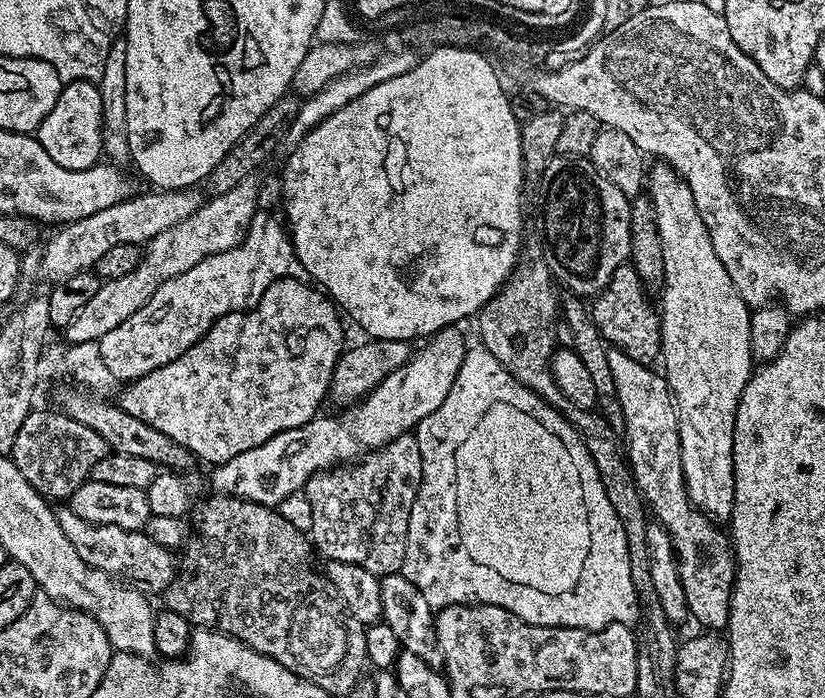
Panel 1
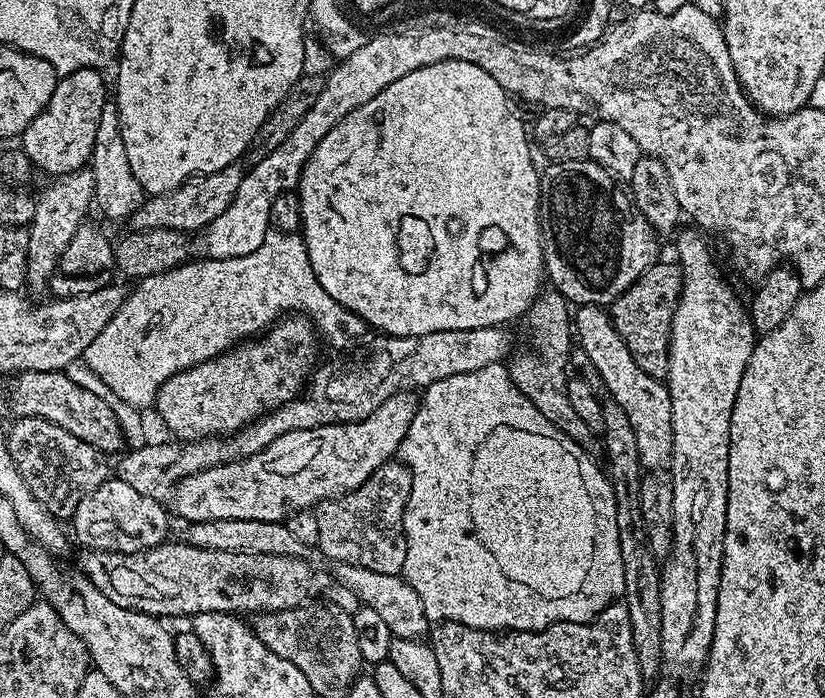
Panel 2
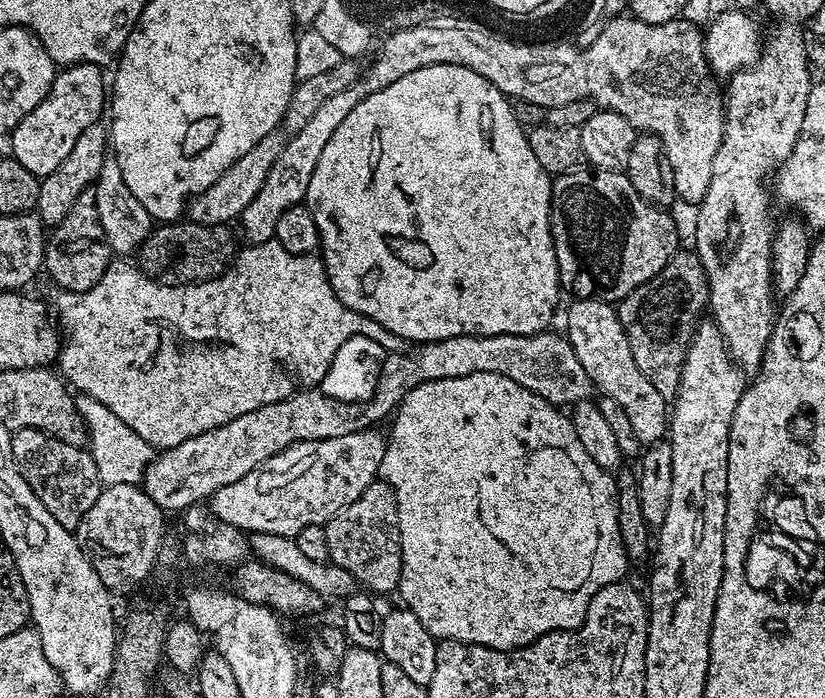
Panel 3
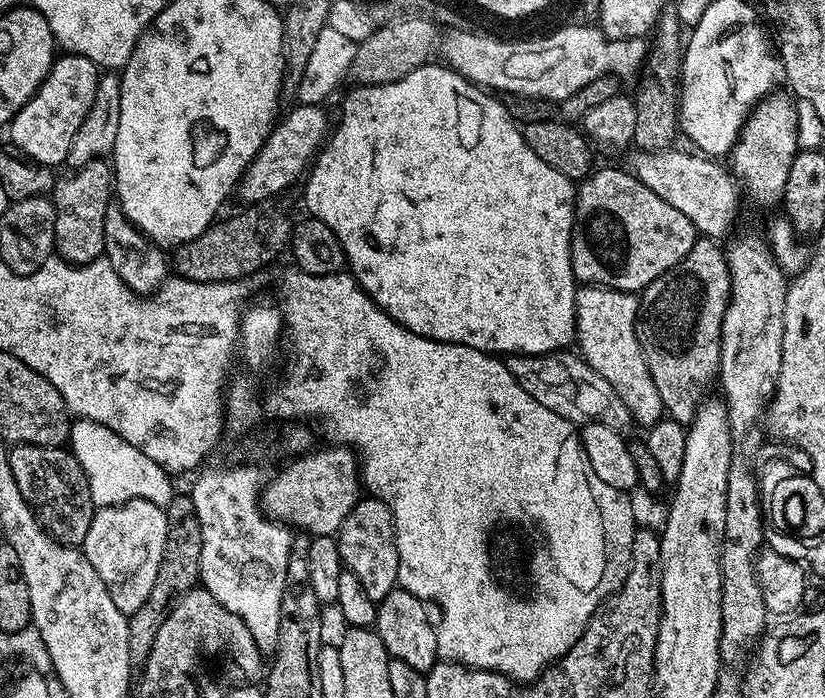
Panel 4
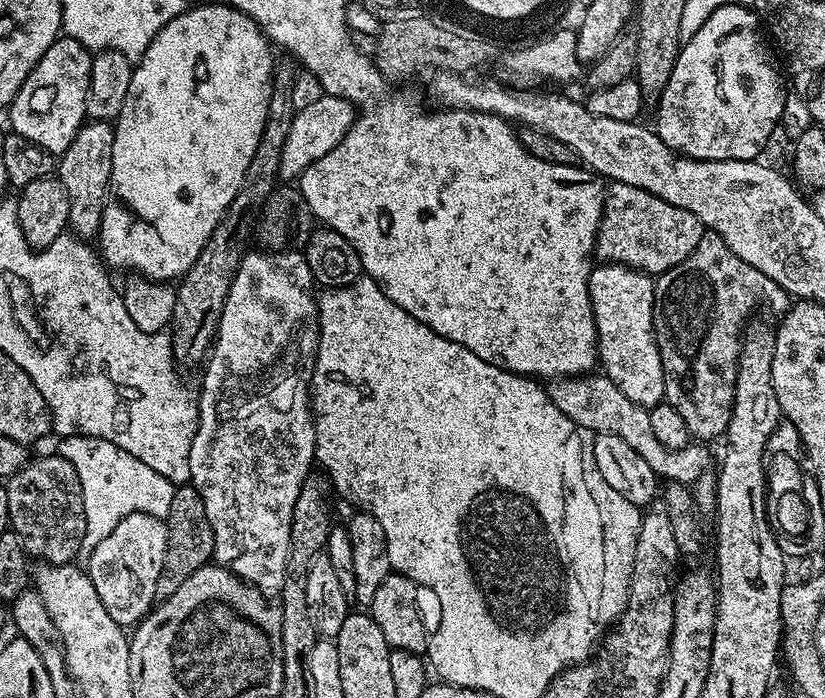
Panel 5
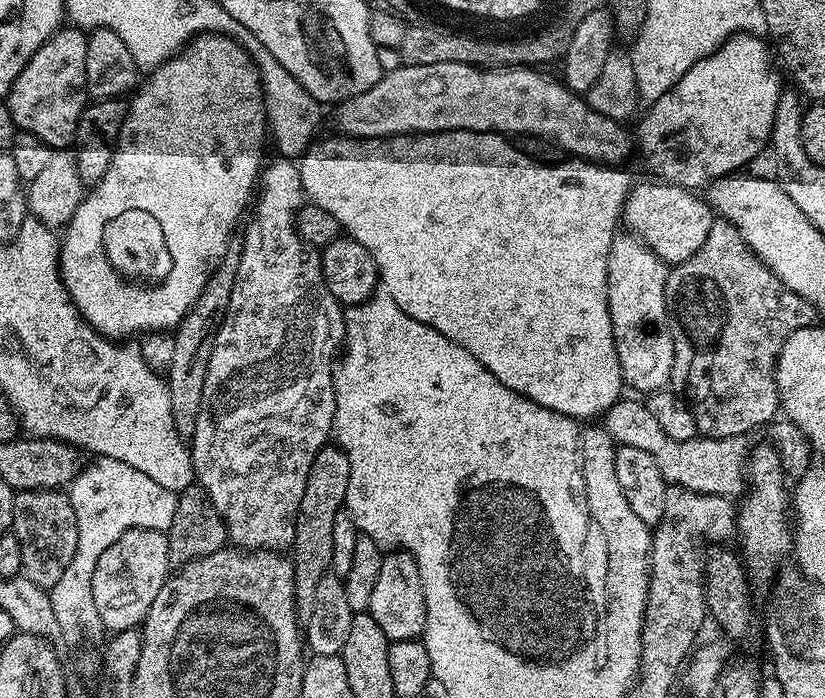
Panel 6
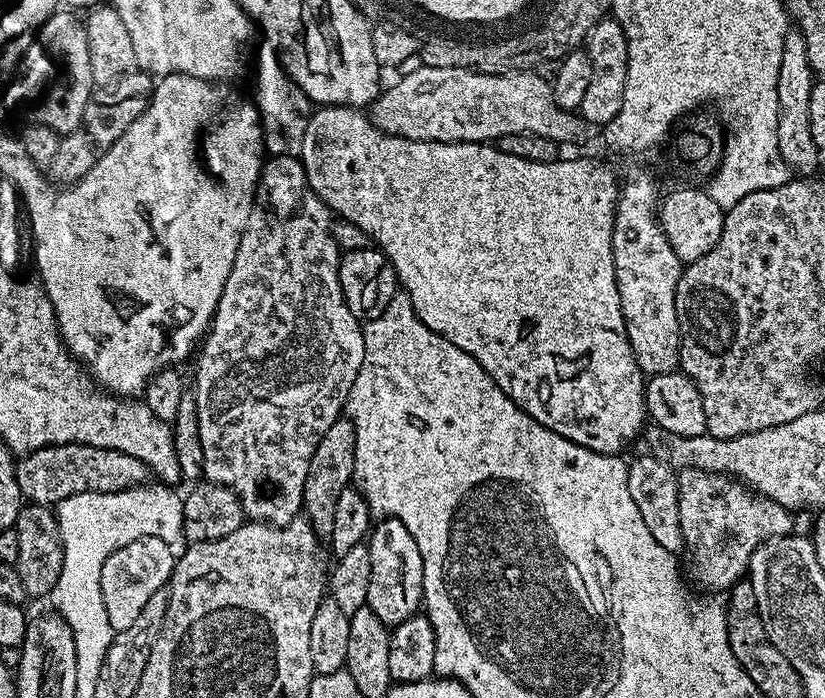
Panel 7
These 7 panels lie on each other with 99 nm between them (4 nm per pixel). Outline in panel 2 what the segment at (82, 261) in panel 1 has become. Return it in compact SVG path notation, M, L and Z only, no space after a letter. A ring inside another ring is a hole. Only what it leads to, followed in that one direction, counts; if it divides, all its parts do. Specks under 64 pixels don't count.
M234 163L205 176L193 176L182 186L163 192L160 196L149 195L130 217L131 227L138 232L165 228L189 234L199 233L207 224L214 222L214 218L218 218L218 214L222 214L226 206L230 206L238 186L246 175L245 169L240 167L239 163Z

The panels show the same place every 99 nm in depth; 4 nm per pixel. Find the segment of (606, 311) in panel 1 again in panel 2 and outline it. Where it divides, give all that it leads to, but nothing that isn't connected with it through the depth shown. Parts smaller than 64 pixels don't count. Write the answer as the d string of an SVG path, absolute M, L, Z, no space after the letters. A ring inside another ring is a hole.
M671 263L652 264L610 305L614 330L618 330L622 342L626 342L626 350L634 354L634 362L638 362L638 367L646 370L650 378L662 381L667 381L668 378L674 310L678 306L684 285L684 274L679 263Z

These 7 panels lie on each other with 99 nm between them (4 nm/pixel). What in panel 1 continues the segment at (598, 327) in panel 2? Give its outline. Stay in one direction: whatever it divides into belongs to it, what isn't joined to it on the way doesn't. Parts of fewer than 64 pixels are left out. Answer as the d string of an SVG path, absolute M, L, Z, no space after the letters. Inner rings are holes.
M608 348L610 370L613 371L614 386L617 387L618 402L625 415L623 435L626 440L626 455L628 465L632 468L634 482L638 486L640 495L644 497L647 511L654 517L655 523L670 534L670 542L674 542L674 554L678 566L678 578L682 578L682 590L686 592L686 606L689 617L697 620L708 630L720 630L727 625L732 584L736 580L736 554L732 551L732 541L729 533L724 532L719 523L712 517L701 512L692 504L686 490L686 482L682 474L682 450L680 449L680 417L676 414L676 402L672 399L672 391L668 389L668 382L655 367L634 362L634 358L626 358L622 350Z

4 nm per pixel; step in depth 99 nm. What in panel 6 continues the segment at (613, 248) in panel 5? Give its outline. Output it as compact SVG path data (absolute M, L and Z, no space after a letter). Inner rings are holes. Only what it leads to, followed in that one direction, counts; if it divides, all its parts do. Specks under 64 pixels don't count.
M667 182L637 183L624 199L622 224L631 235L641 240L659 260L671 266L686 262L710 234L714 209L703 195Z

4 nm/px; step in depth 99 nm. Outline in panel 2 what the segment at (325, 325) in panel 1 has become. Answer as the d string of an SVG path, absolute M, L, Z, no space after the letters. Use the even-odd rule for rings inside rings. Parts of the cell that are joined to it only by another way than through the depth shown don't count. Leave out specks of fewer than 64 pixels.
M303 314L285 315L263 334L237 343L231 350L221 352L219 356L174 374L158 390L154 412L160 415L161 422L180 442L233 435L238 429L252 424L278 406L297 399L305 391L306 381L317 363L316 336L318 337L317 329L309 317Z

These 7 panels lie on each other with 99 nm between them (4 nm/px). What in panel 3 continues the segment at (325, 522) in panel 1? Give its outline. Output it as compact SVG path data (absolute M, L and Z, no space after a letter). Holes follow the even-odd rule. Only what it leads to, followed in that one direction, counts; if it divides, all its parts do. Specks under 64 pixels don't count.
M373 482L350 506L346 506L334 518L323 525L326 534L326 546L330 546L328 560L342 566L342 570L350 570L357 585L363 586L369 593L395 593L400 586L402 574L402 550L400 549L400 528L396 524L396 495L390 485L383 482Z

